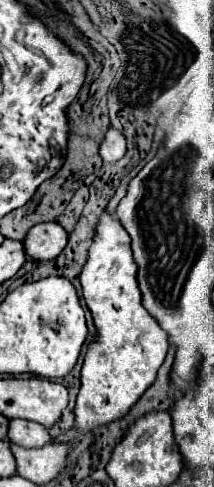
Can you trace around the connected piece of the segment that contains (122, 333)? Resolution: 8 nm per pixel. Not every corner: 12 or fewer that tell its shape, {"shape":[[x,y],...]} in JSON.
{"shape":[[102,214],[80,284],[98,336],[80,432],[122,418],[170,344],[130,236]]}

